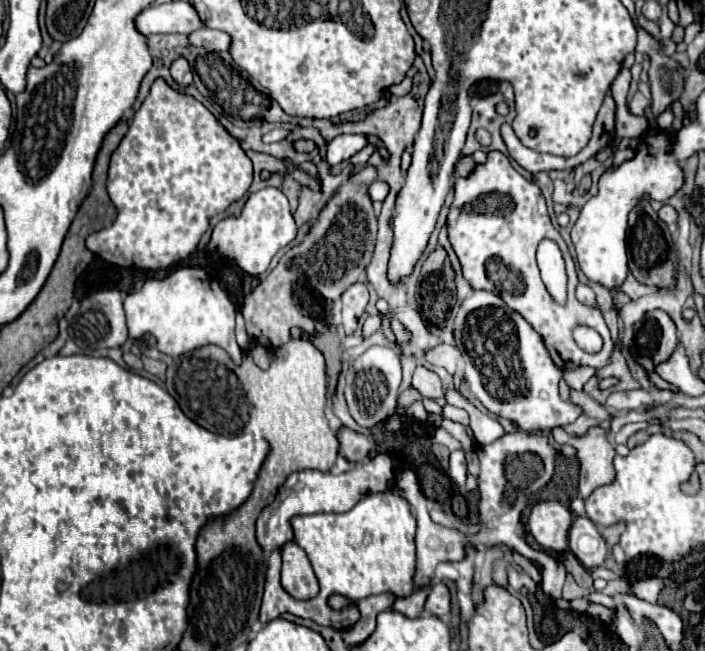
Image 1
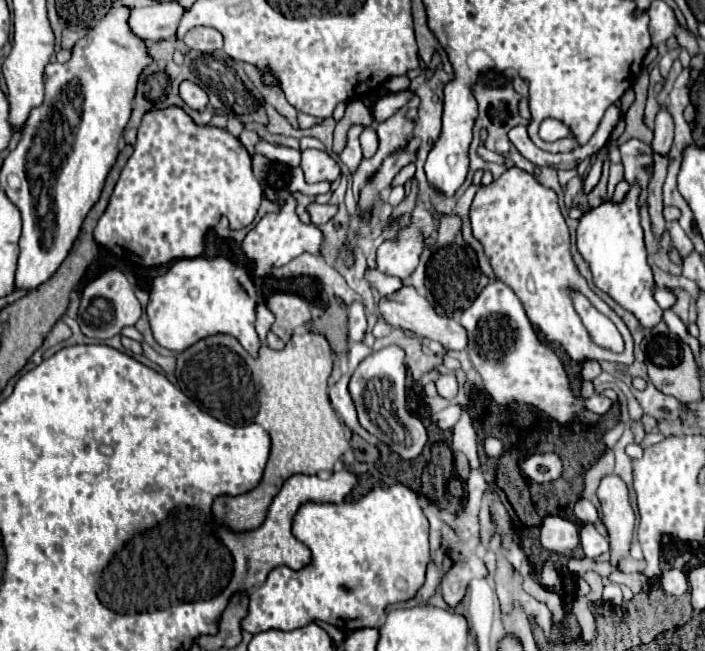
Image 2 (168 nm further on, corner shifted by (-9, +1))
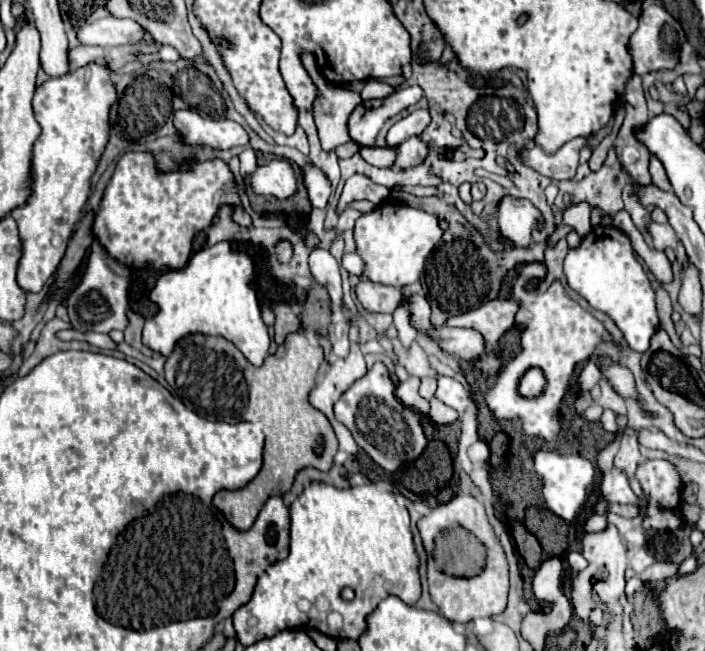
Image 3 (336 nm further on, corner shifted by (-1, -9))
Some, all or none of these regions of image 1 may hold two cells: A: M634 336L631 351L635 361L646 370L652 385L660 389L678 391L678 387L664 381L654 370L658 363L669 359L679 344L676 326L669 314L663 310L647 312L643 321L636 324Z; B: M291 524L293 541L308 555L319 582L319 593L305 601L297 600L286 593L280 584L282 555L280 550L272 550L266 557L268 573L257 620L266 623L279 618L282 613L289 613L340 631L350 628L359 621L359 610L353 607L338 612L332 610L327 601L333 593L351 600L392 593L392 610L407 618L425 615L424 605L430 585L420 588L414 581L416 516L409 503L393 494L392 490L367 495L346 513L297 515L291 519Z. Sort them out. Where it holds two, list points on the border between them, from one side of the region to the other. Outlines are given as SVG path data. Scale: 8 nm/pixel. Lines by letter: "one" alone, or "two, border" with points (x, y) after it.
A: one
B: one

